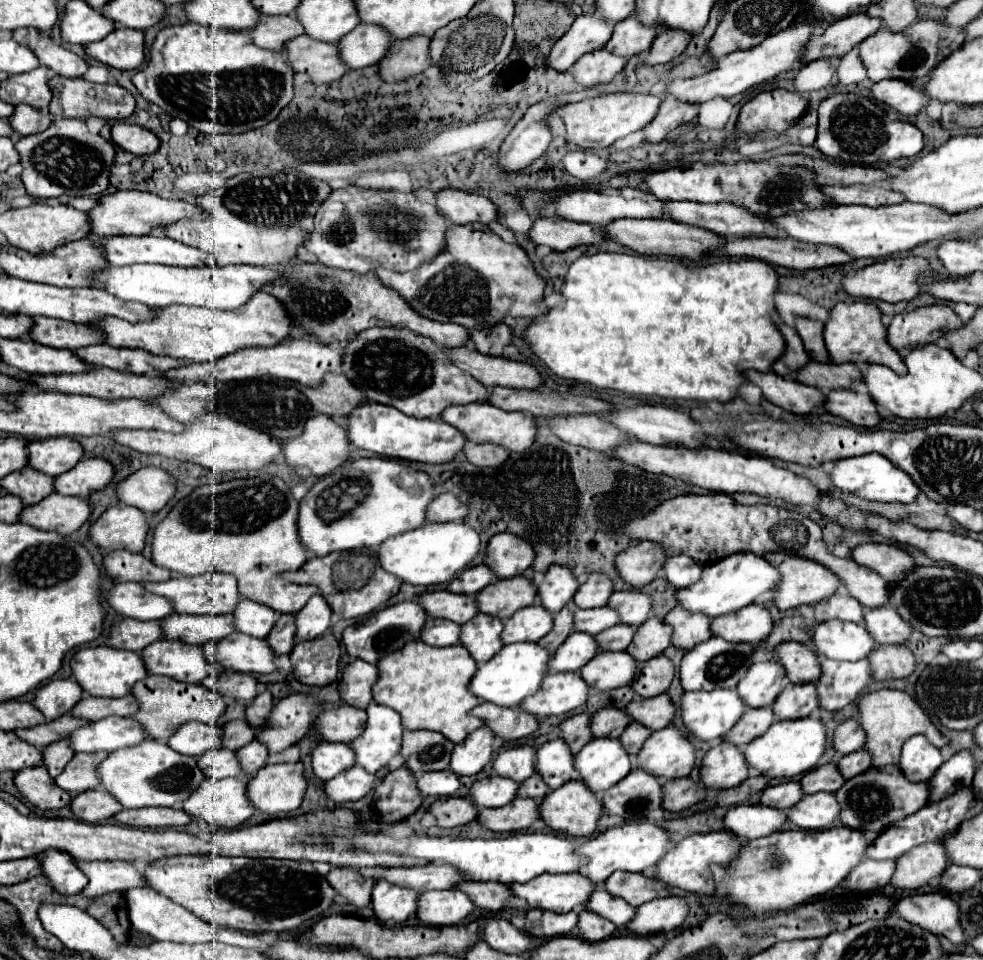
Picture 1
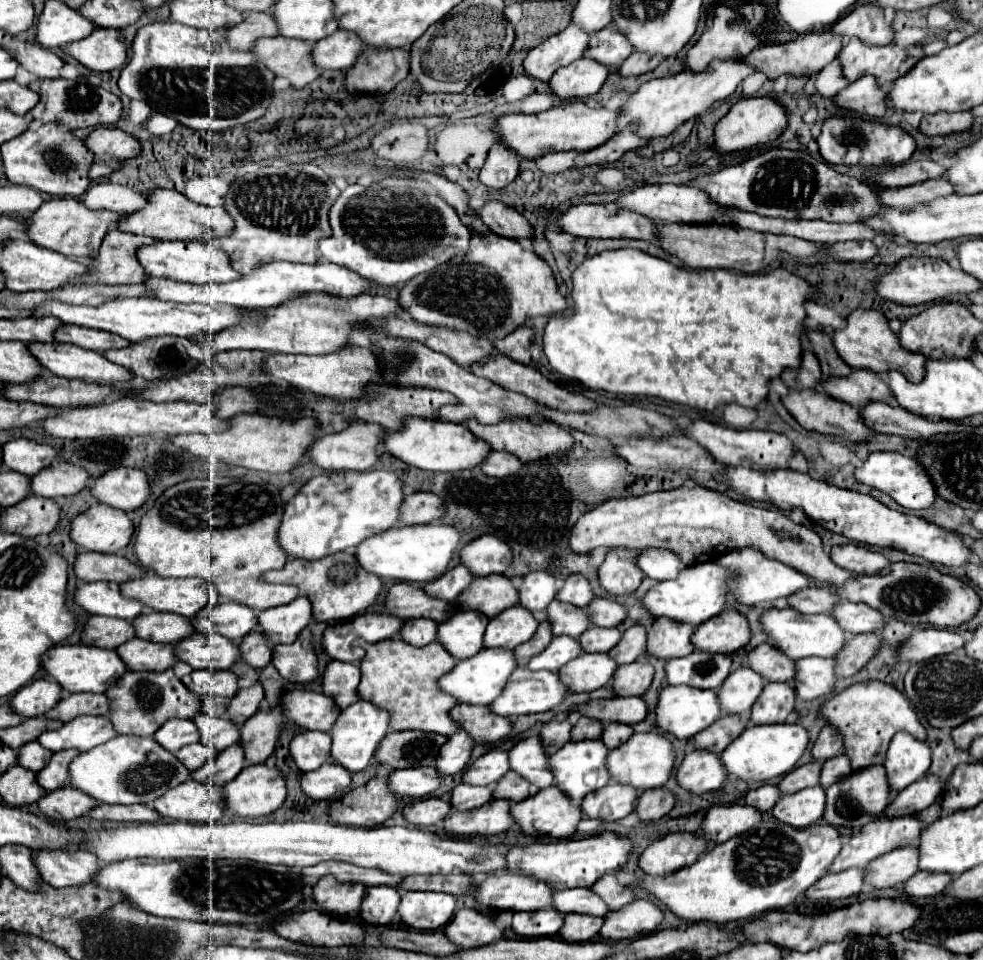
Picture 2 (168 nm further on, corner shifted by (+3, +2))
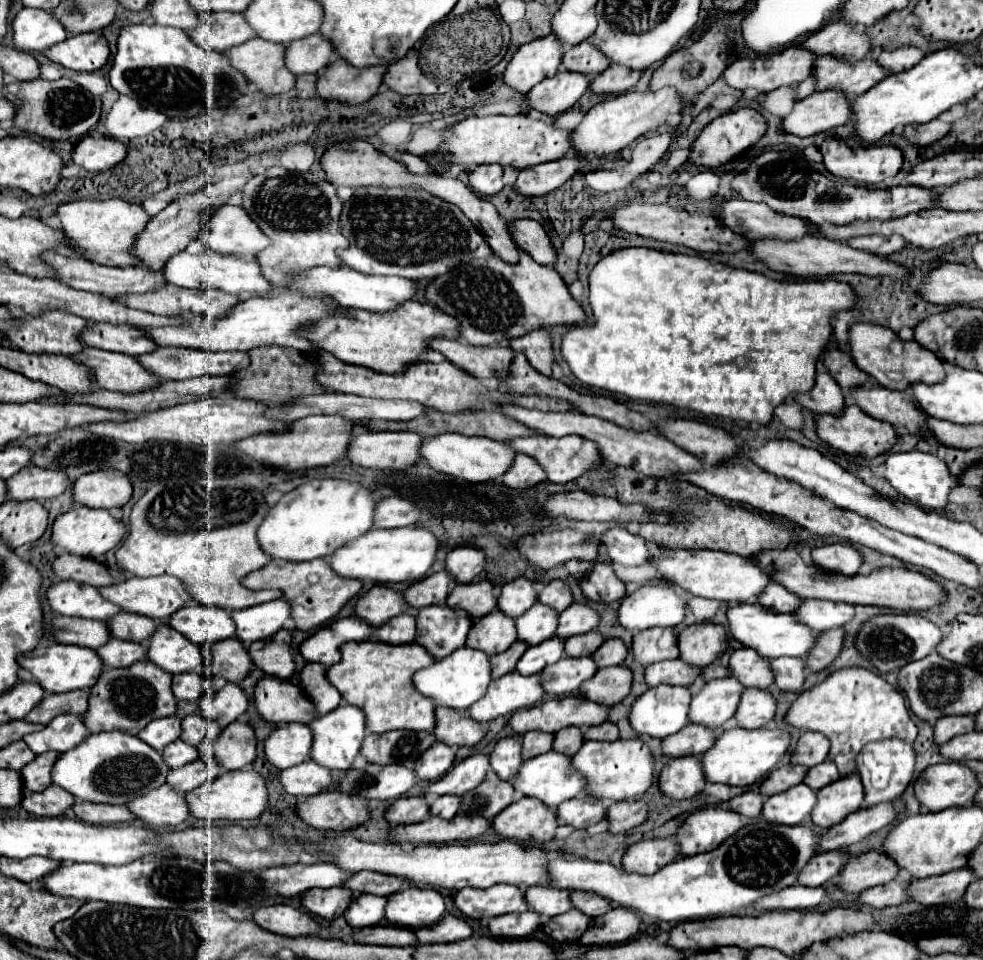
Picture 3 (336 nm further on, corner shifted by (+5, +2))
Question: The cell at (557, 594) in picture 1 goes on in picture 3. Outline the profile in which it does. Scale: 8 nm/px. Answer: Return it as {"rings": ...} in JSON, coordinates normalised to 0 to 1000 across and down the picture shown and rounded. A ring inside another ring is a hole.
{"rings":[[[526,602],[522,606],[512,608],[510,619],[506,623],[506,633],[512,635],[512,640],[526,644],[534,640],[542,629],[546,627],[546,617],[542,613],[542,606],[536,602]]]}

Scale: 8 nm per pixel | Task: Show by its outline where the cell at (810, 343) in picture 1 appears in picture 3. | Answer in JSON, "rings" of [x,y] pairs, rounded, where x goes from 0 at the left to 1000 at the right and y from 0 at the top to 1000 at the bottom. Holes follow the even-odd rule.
{"rings":[[[856,365],[839,367],[837,379],[843,383],[843,390],[851,396],[858,406],[866,406],[866,402],[880,402],[886,398],[886,392],[874,385],[868,373]]]}

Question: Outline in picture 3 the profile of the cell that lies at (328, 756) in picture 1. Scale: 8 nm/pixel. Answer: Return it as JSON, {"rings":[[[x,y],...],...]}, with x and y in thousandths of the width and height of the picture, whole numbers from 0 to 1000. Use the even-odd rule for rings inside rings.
{"rings":[[[304,752],[280,758],[268,775],[270,792],[286,802],[306,796],[308,792],[314,790],[316,767],[318,765],[314,756],[308,756]]]}

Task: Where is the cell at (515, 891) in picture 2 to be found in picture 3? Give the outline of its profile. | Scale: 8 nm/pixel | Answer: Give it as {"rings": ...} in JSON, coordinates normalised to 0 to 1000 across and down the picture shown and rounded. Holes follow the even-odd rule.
{"rings":[[[504,921],[499,925],[471,925],[463,933],[465,948],[475,956],[510,954],[518,950],[534,950],[536,940],[532,929],[520,921]]]}

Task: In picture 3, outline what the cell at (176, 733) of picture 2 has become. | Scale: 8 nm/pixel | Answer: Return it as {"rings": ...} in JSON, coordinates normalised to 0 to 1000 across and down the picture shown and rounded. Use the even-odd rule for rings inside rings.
{"rings":[[[170,746],[158,752],[152,752],[139,767],[154,779],[166,781],[170,775],[178,773],[182,765],[184,765],[184,750],[180,746]]]}

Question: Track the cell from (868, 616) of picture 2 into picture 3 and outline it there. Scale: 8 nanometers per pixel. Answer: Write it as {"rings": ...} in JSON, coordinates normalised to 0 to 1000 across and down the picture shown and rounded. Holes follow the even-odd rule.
{"rings":[[[817,625],[817,631],[809,635],[809,642],[819,650],[825,652],[829,658],[854,654],[856,650],[868,644],[868,631],[860,627],[843,627],[843,625]]]}

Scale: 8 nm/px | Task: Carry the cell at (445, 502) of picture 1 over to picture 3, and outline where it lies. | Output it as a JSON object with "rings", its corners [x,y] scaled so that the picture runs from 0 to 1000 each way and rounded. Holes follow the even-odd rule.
{"rings":[[[406,517],[390,519],[381,527],[381,550],[408,550],[426,542],[426,531]]]}

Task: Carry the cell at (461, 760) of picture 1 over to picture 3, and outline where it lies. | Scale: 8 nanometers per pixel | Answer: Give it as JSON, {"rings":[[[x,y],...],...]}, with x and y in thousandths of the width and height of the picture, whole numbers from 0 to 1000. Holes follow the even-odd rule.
{"rings":[[[443,773],[443,777],[438,777],[438,781],[434,781],[434,785],[426,790],[426,794],[422,794],[422,806],[424,810],[434,815],[445,813],[459,802],[461,792],[463,792],[463,781],[459,777]]]}

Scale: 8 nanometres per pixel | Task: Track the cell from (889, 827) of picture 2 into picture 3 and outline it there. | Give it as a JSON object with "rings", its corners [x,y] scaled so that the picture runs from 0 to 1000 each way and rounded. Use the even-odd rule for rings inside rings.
{"rings":[[[845,885],[835,888],[817,902],[817,910],[813,910],[813,919],[817,923],[837,923],[845,915],[849,915],[856,908],[856,902],[860,900],[862,892],[858,885]]]}

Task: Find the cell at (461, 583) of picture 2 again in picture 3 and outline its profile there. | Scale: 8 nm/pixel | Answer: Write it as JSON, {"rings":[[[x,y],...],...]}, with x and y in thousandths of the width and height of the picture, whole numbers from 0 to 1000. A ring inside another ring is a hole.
{"rings":[[[451,594],[445,598],[438,598],[426,606],[420,606],[414,617],[410,619],[414,631],[426,635],[432,631],[440,631],[440,629],[453,629],[457,613],[461,608],[461,602]]]}

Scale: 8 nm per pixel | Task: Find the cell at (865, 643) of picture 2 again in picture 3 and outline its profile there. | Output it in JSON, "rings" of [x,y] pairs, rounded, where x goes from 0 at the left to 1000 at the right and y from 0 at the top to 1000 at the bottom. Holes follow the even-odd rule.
{"rings":[[[856,654],[835,658],[833,669],[829,669],[829,677],[825,677],[825,683],[819,685],[821,698],[833,700],[833,698],[841,696],[854,683],[856,673],[858,673],[858,656]]]}

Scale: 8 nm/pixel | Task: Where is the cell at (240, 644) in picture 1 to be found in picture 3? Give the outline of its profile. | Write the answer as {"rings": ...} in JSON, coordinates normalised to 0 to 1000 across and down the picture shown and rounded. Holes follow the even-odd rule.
{"rings":[[[172,650],[160,652],[160,656],[152,663],[150,685],[154,685],[156,692],[164,694],[172,702],[184,702],[184,700],[207,702],[204,673],[192,669]]]}

